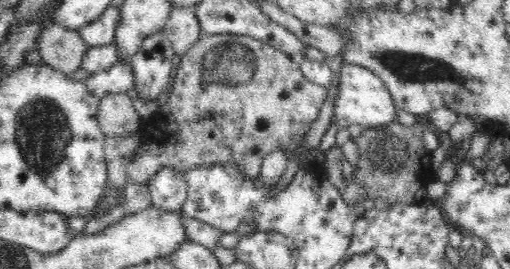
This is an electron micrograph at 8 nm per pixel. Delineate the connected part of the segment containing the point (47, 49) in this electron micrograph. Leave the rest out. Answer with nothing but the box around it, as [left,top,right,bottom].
[37,23,90,75]

